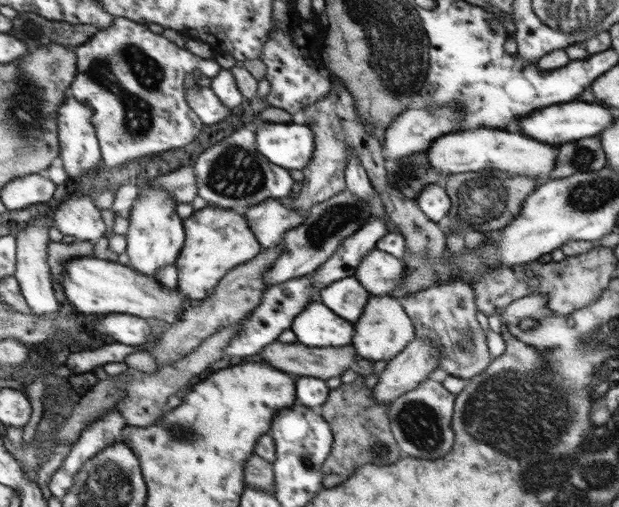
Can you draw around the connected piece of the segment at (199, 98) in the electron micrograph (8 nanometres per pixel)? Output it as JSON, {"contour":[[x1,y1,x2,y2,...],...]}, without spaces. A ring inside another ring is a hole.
{"contour":[[210,87,187,88,187,99,195,114,207,126,227,119,233,111,219,100,219,96]]}

